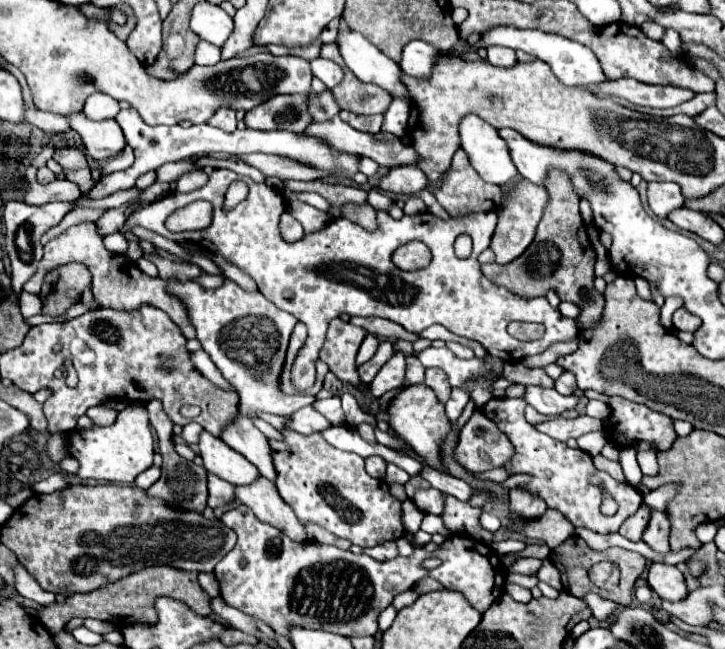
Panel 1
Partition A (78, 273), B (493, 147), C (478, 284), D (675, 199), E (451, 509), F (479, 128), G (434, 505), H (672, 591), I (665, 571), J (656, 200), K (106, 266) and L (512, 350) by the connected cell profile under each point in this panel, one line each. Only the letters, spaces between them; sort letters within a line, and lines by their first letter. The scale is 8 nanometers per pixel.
A
B F
C L
D J
E
G
H I
K

